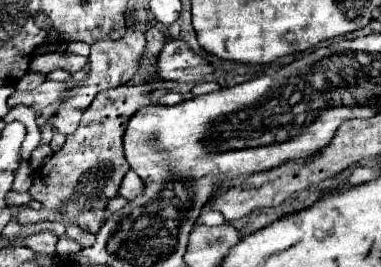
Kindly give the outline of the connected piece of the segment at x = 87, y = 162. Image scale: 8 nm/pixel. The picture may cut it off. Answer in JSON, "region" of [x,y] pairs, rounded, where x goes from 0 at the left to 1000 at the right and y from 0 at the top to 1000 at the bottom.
{"region":[[[320,315],[289,337],[257,345],[236,404],[226,404],[205,487],[189,524],[173,524],[163,562],[152,562],[131,607],[121,614],[115,659],[89,644],[84,697],[73,727],[84,749],[115,764],[110,787],[58,794],[47,809],[52,839],[79,839],[100,824],[147,824],[163,839],[205,839],[231,869],[252,876],[257,854],[283,816],[283,757],[310,734],[315,682],[325,652],[341,637],[325,562],[320,562],[320,494],[331,479],[331,449],[373,397],[394,382],[373,382],[373,352],[388,352],[394,330],[367,315]]]}

